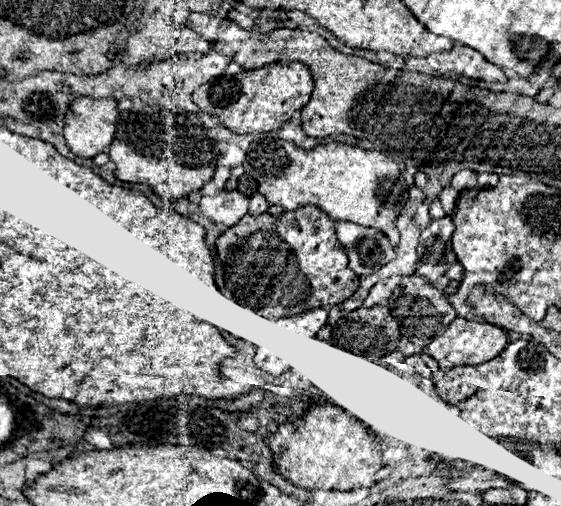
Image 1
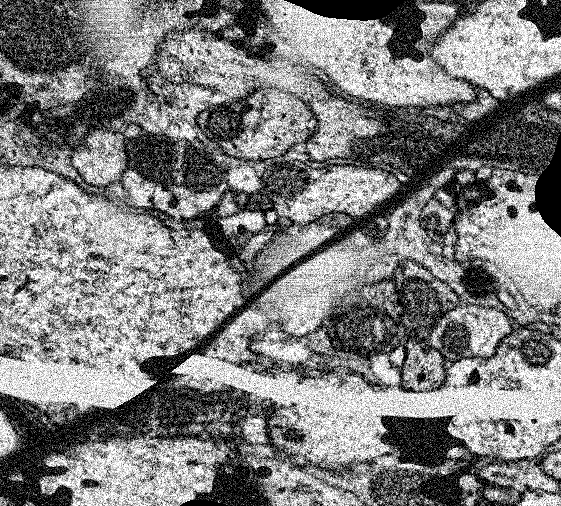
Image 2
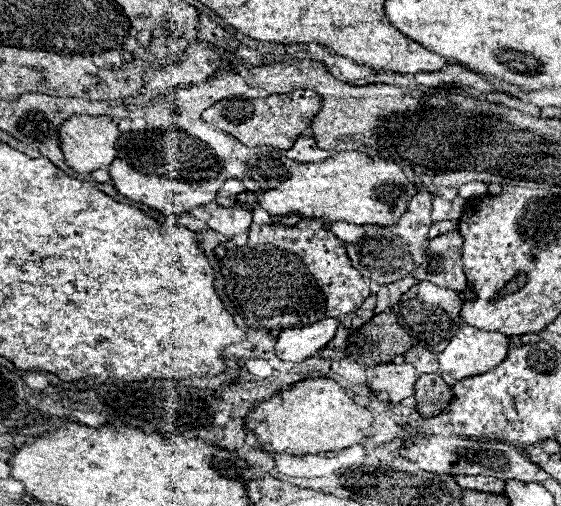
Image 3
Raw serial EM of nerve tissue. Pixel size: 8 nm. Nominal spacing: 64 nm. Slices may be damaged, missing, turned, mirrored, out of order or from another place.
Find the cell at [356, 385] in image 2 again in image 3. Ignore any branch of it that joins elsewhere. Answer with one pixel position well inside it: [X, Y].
[314, 417]

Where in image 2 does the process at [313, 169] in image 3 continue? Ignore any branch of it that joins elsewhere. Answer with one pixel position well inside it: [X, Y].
[373, 196]

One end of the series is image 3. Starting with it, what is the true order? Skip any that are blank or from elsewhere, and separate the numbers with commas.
3, 1, 2

